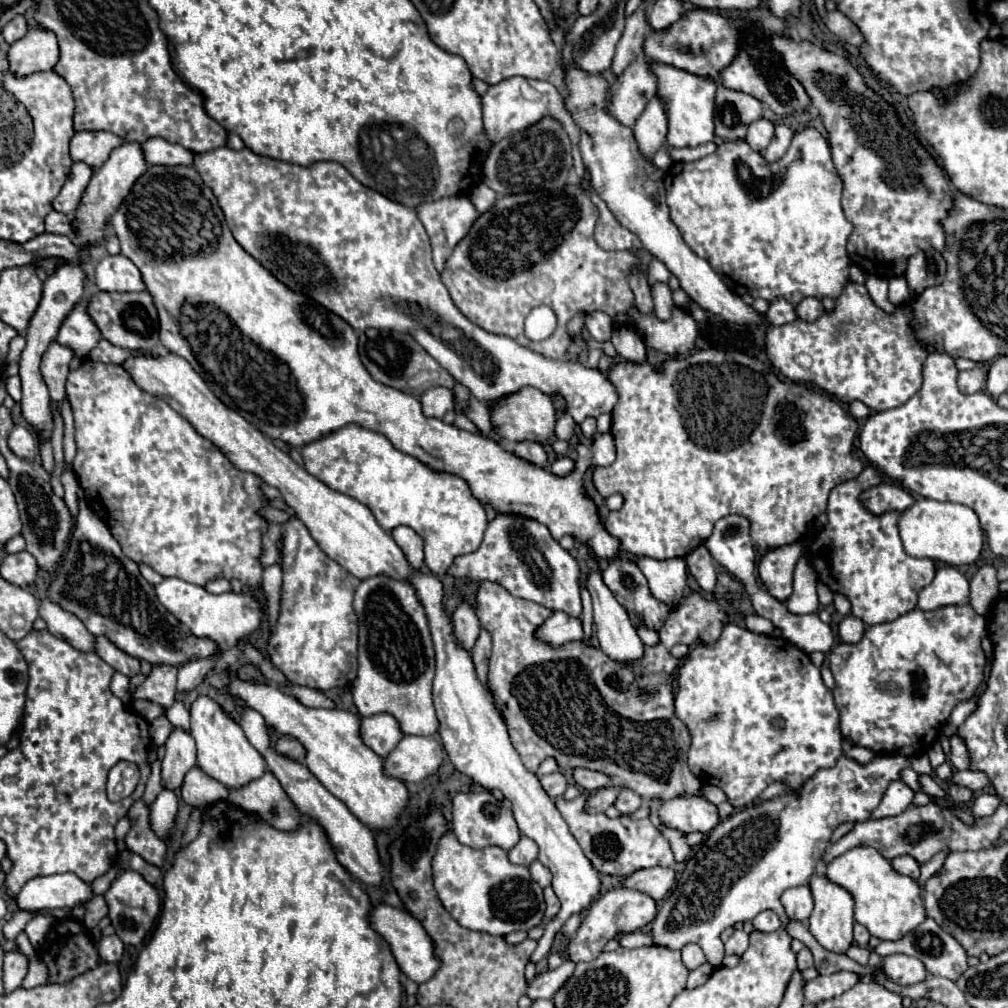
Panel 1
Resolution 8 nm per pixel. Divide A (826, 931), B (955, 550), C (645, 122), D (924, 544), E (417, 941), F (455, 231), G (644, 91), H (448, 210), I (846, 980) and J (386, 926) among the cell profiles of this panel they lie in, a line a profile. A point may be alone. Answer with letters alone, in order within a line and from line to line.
A
B D
C
E J
F H
G
I

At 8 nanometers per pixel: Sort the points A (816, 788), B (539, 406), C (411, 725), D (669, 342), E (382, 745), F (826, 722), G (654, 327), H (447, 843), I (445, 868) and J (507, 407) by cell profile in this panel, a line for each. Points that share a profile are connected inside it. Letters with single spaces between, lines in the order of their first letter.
A
B J
C
D G
E
F
H I

